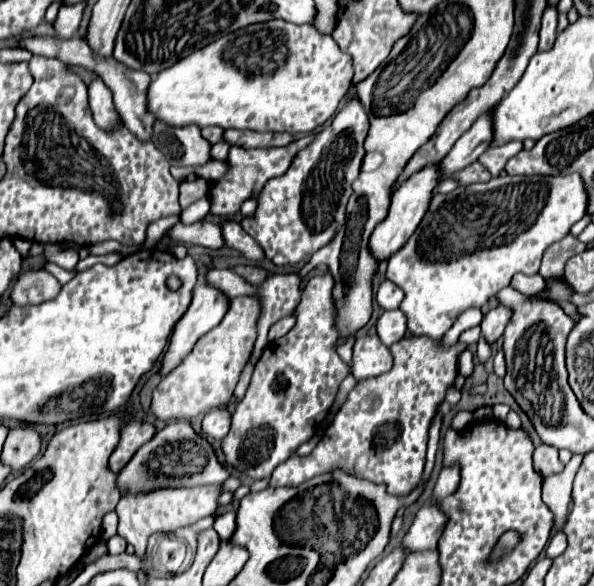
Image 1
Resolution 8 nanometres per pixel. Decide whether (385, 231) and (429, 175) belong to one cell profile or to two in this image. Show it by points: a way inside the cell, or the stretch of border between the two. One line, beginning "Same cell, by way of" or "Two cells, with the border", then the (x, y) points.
Same cell, by way of (394, 213)

